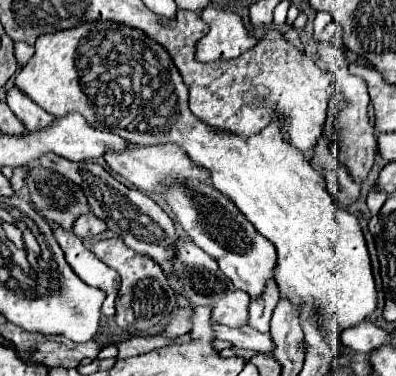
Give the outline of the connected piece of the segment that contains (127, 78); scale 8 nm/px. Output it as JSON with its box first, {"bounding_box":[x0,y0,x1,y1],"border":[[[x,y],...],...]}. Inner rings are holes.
{"bounding_box":[16,22,378,347],"border":[[[96,22],[96,24],[82,24],[78,28],[72,28],[72,30],[64,30],[64,32],[54,32],[54,34],[46,34],[46,36],[40,36],[34,44],[36,52],[34,56],[28,60],[28,64],[18,72],[16,76],[16,86],[20,92],[26,92],[26,96],[30,96],[30,100],[34,100],[40,108],[44,108],[48,114],[52,116],[68,116],[70,112],[78,112],[84,116],[84,120],[92,126],[92,128],[110,128],[110,132],[130,140],[130,142],[136,142],[136,144],[144,144],[144,146],[152,146],[152,144],[178,144],[188,156],[190,160],[196,164],[196,166],[204,166],[212,172],[212,186],[216,190],[220,190],[224,196],[228,196],[228,200],[232,200],[236,204],[236,208],[252,222],[252,226],[264,236],[268,238],[274,246],[276,246],[276,252],[278,252],[278,264],[276,264],[276,284],[282,292],[282,296],[290,296],[290,300],[294,300],[294,304],[298,304],[298,308],[302,308],[302,320],[314,320],[318,324],[318,328],[322,330],[322,334],[326,334],[326,338],[330,345],[337,347],[340,343],[340,334],[344,328],[350,328],[350,326],[358,326],[362,324],[376,308],[378,308],[378,292],[376,292],[376,282],[374,282],[374,274],[372,274],[372,266],[370,266],[370,254],[368,254],[368,248],[366,248],[366,240],[364,240],[364,234],[362,234],[362,228],[358,224],[358,218],[354,214],[350,214],[346,208],[338,212],[338,204],[332,200],[332,196],[328,194],[326,190],[326,184],[324,184],[324,178],[320,172],[316,172],[312,166],[310,166],[310,158],[306,158],[300,150],[296,150],[294,146],[286,144],[282,140],[282,126],[278,122],[272,122],[268,128],[264,128],[260,134],[256,136],[250,136],[250,138],[240,138],[240,136],[222,136],[222,134],[214,134],[210,130],[208,124],[200,122],[188,108],[188,86],[184,84],[182,76],[178,74],[178,70],[174,68],[168,52],[148,40],[142,32],[134,30],[134,28],[124,28],[124,26],[116,26],[116,24],[104,24],[104,22]]]}

